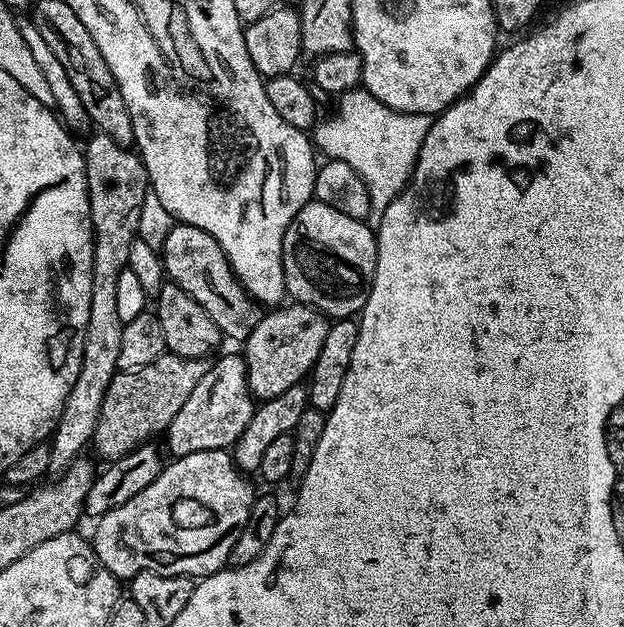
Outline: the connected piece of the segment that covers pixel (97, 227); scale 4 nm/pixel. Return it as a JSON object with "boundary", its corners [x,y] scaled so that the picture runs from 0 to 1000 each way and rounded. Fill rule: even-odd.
{"boundary":[[[155,211],[152,217],[143,217],[141,233],[136,230],[131,238],[151,380],[144,515],[125,604],[103,638],[103,654],[90,670],[90,683],[83,686],[80,699],[83,724],[77,746],[90,758],[106,753],[117,735],[133,724],[128,721],[135,710],[138,716],[146,705],[170,617],[176,617],[176,604],[189,593],[186,581],[199,526],[199,514],[189,509],[189,439],[205,427],[208,394],[221,381],[221,343],[228,337],[228,317],[240,301],[231,260],[207,233],[191,231],[168,212]]]}

